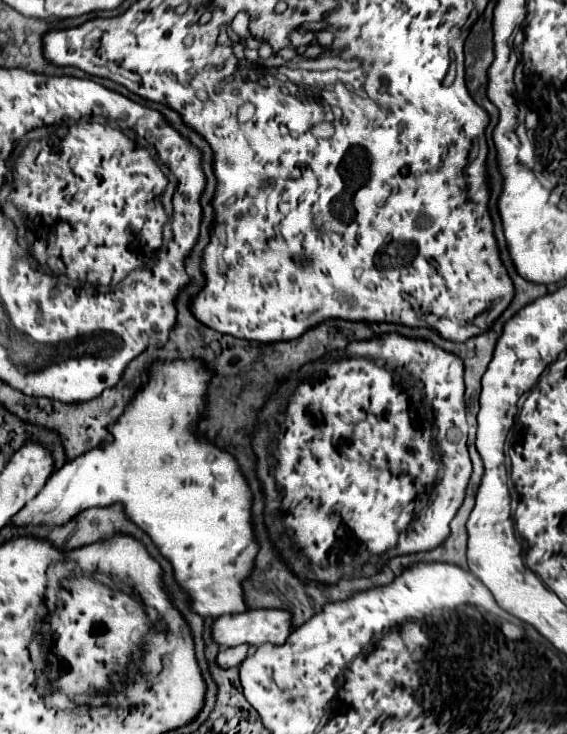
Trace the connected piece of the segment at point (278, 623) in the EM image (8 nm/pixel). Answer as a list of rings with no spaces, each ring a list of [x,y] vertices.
[[[251,609],[219,617],[213,625],[213,637],[221,649],[235,647],[239,643],[281,645],[291,635],[293,619],[283,609]]]

